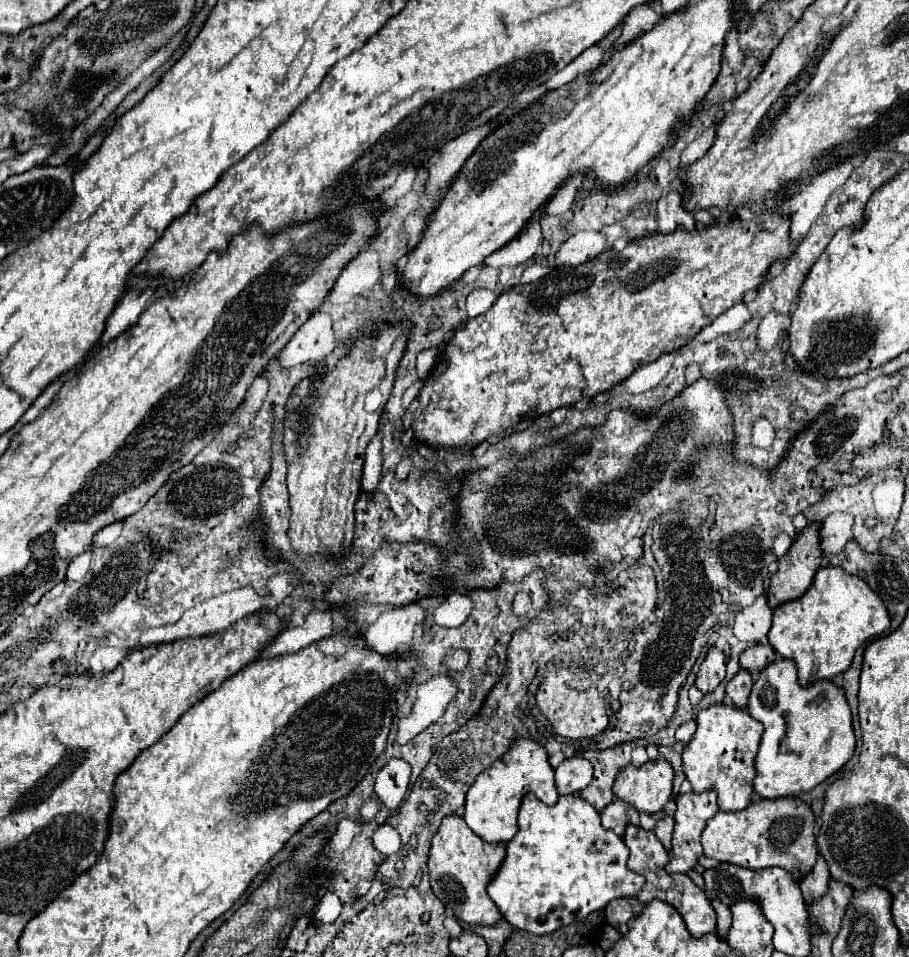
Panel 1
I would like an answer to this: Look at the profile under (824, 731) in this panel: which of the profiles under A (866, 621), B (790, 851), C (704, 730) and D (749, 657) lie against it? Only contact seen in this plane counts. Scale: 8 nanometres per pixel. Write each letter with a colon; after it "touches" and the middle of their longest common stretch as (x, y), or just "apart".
A: touches (797, 675)
B: touches (780, 797)
C: touches (758, 746)
D: touches (766, 666)

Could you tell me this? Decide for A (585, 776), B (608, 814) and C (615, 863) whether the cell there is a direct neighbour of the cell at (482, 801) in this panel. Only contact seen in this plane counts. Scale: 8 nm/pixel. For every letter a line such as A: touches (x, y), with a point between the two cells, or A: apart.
A: touches (556, 784)
B: apart
C: touches (519, 807)

